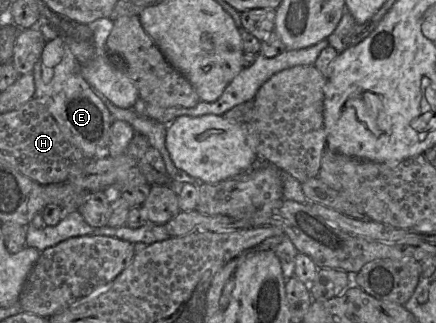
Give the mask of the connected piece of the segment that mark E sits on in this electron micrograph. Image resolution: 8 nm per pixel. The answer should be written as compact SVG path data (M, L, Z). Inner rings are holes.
M62 37L48 40L32 75L35 82L34 98L54 117L61 131L89 160L106 157L110 140L112 117L92 87L81 75L81 65Z

